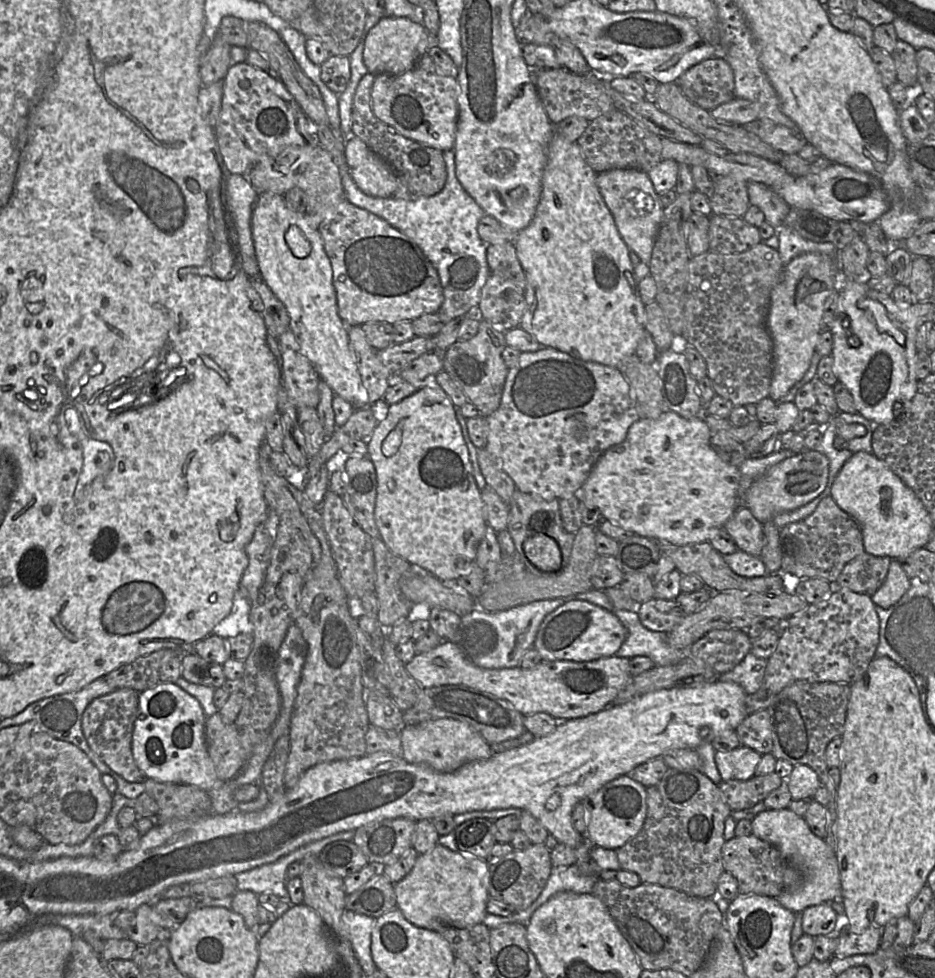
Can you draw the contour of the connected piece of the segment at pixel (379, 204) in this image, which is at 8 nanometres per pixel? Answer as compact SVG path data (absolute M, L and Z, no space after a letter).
M453 150L443 152L446 181L442 190L429 197L402 200L394 197L379 198L366 195L353 182L346 162L338 166L344 198L352 205L364 209L386 221L411 239L437 271L443 290L443 303L438 311L449 319L467 315L480 320L478 304L490 270L486 259L487 245L477 232L479 220L485 212L465 192L455 174Z

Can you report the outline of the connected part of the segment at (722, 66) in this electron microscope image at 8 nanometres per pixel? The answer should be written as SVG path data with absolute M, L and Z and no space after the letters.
M713 57L695 64L680 76L677 84L689 100L707 111L735 97L734 72L723 58Z

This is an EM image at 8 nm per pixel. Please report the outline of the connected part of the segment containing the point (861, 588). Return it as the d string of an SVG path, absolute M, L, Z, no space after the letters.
M867 552L845 565L834 589L846 588L852 592L872 596L882 586L890 567L891 558L874 556Z

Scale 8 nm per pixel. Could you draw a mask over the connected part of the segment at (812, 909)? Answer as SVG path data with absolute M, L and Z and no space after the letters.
M830 903L810 906L801 912L804 934L816 937L834 935L842 926L843 920L833 910Z

